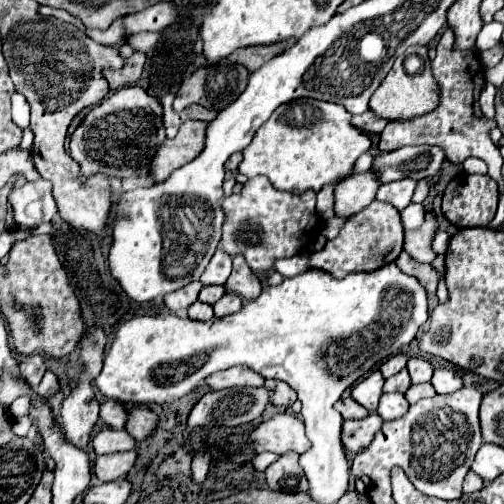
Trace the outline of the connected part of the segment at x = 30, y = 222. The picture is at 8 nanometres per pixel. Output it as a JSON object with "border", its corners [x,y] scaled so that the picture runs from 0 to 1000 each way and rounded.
{"border":[[[77,355],[69,363],[54,359],[46,371],[30,371],[18,387],[18,403],[26,407],[30,438],[50,450],[73,450],[101,438],[113,423],[113,403],[101,387],[101,363],[93,355]]]}

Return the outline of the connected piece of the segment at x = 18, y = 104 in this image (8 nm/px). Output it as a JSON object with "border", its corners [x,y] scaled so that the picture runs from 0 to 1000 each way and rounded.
{"border":[[[30,185],[22,192],[22,204],[26,204],[26,240],[42,256],[58,252],[58,204],[54,204],[54,196],[42,185]]]}

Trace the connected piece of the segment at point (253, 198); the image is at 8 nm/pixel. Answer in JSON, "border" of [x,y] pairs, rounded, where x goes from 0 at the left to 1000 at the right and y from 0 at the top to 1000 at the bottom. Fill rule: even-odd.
{"border":[[[522,347],[494,355],[478,383],[446,391],[438,411],[446,423],[438,470],[442,498],[450,498],[458,510],[482,506],[490,526],[510,542],[538,538],[550,514],[593,506],[593,498],[611,492],[617,460],[633,458],[625,383],[609,379],[605,387],[573,387],[546,375]]]}

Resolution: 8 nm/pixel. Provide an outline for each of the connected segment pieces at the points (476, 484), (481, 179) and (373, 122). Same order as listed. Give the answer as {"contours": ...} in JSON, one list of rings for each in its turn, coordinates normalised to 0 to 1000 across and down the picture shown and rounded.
{"contours":[[[[931,935],[923,954],[919,954],[919,978],[938,978],[938,974],[950,974],[954,966],[958,966],[958,954],[950,950],[950,942]]],[[[911,347],[879,383],[879,423],[907,450],[966,450],[986,423],[990,375],[970,347]]],[[[728,220],[720,228],[700,228],[700,248],[720,260],[732,260],[732,264],[756,264],[768,244],[772,244],[768,236],[740,228],[740,220]]]]}

